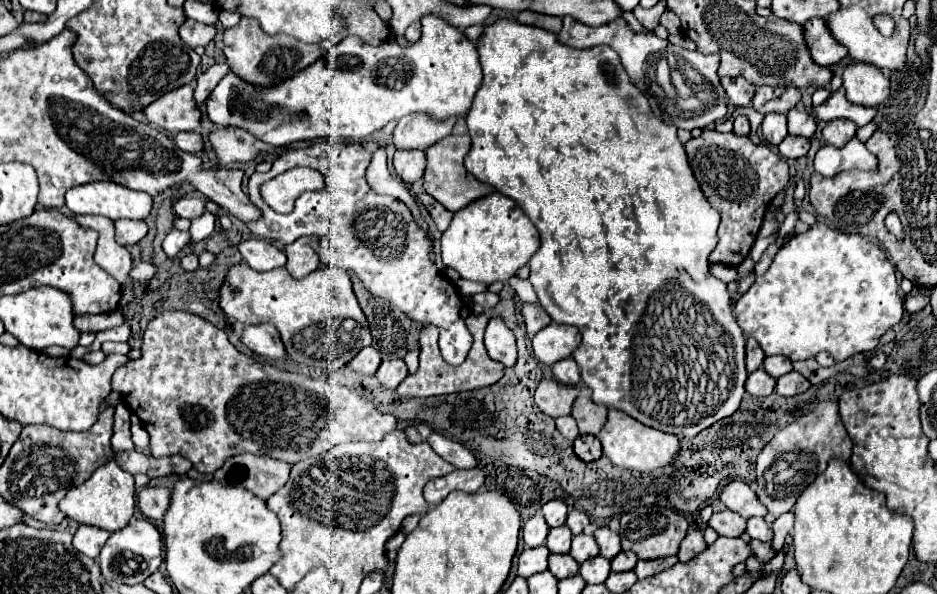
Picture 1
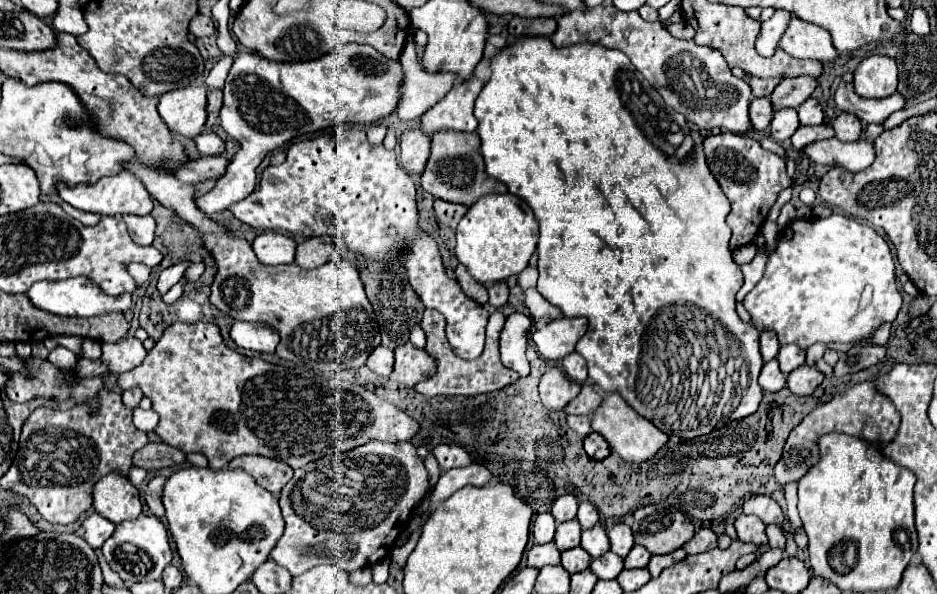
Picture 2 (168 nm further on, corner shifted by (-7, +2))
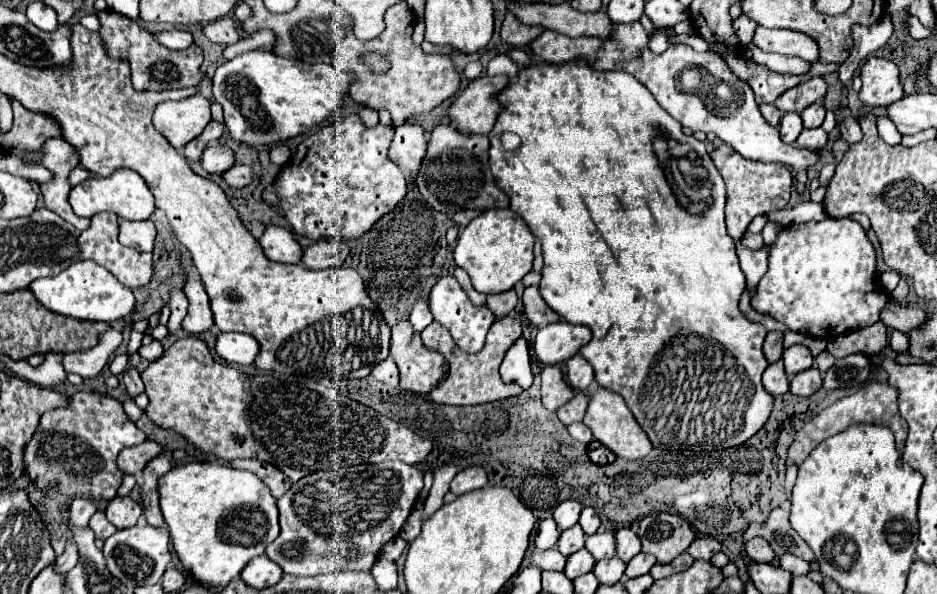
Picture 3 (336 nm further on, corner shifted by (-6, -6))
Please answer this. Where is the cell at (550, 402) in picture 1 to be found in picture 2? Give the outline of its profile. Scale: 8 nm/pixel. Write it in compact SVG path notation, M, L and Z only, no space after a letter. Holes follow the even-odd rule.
M549 366L539 382L541 402L549 410L563 410L579 394L579 390L581 386L565 376L565 372L557 366Z

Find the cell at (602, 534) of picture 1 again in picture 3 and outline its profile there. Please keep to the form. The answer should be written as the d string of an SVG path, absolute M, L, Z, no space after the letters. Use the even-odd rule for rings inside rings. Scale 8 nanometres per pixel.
M630 528L616 532L616 556L624 562L630 562L640 552L640 540Z

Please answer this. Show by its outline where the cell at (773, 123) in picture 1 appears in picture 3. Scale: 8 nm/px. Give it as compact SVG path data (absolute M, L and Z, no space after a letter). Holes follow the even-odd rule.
M784 114L782 116L782 122L778 126L780 130L780 138L782 142L786 144L794 144L798 134L802 132L802 120L800 120L800 114Z

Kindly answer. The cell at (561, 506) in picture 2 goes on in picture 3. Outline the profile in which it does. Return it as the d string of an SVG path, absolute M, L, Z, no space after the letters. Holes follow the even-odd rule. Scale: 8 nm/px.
M566 500L562 502L556 510L554 510L554 520L558 524L558 530L566 530L570 526L574 526L580 518L580 510L582 510L582 504L578 500Z

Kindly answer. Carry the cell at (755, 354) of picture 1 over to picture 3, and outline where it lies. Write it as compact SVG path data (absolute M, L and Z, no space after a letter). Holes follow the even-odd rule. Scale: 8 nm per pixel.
M768 332L766 334L766 340L764 340L764 356L766 360L772 364L772 362L778 362L782 358L782 332Z

